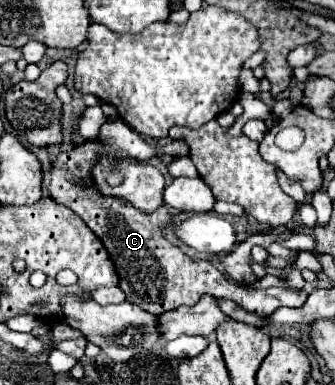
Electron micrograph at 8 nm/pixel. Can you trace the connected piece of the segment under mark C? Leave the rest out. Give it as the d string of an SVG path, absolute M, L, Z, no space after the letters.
M88 141L66 153L60 153L52 167L50 197L68 209L72 209L94 233L102 239L108 249L116 271L120 275L120 287L124 289L130 303L142 307L144 311L158 315L180 305L194 305L202 295L224 293L224 299L232 299L250 313L270 315L278 307L302 307L306 301L306 291L292 291L286 287L250 289L240 287L230 281L208 261L190 259L178 247L174 247L164 237L164 227L170 225L170 213L160 207L154 213L140 213L136 207L126 203L126 199L104 197L94 189L90 169L94 161L104 153L104 145L98 141Z

